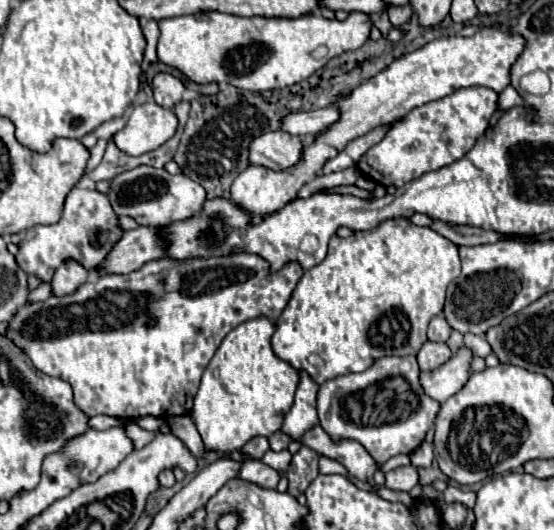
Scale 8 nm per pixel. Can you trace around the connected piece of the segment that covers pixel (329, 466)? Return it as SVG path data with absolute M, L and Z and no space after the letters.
M320 458L320 472L322 474L340 474L340 476L348 476L348 470L338 464L336 460L330 460L330 458Z

